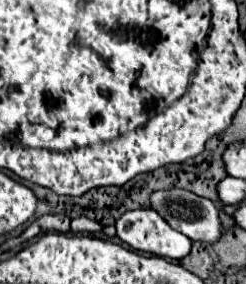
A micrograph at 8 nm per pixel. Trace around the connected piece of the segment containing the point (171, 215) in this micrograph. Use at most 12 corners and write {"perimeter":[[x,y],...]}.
{"perimeter":[[155,192],[151,208],[199,242],[223,236],[217,206],[193,192]]}

